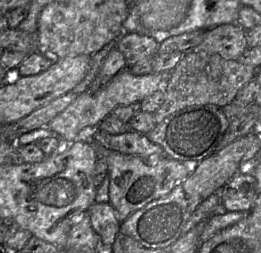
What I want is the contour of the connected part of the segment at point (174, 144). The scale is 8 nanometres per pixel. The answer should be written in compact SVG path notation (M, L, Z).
M191 106L171 114L157 124L147 136L151 142L163 148L166 157L194 166L215 152L218 143L229 128L230 120L217 106Z

